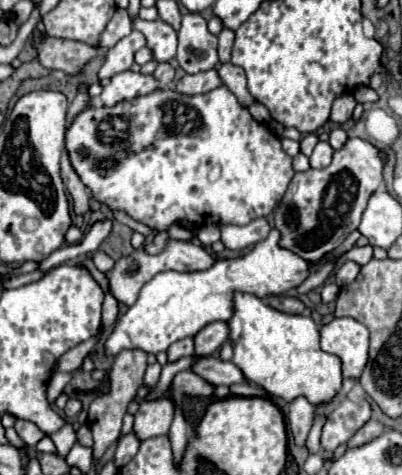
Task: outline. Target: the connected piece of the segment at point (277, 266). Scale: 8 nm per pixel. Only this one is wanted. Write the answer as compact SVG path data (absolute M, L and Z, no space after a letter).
M272 229L270 235L244 257L216 261L210 269L198 273L158 273L142 287L136 303L128 307L128 311L122 313L114 323L114 329L104 341L104 355L118 357L122 351L134 349L142 349L144 353L154 355L166 351L174 341L194 337L204 325L230 319L232 293L242 291L252 293L256 297L286 293L288 289L298 287L312 271L316 271L328 259L332 259L332 255L328 255L316 265L308 265L292 251L278 247L278 231Z

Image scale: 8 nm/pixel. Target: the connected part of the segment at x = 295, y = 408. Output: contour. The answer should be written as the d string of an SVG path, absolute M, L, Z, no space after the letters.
M296 397L290 403L288 421L290 421L290 429L292 429L292 435L294 435L296 443L304 445L306 435L312 427L312 421L314 421L314 405L306 397Z

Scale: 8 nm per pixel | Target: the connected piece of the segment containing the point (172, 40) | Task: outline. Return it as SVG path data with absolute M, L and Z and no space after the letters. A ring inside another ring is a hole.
M134 17L132 27L144 33L148 47L152 51L152 61L170 63L176 57L176 31L168 23L160 19L142 21L140 17Z

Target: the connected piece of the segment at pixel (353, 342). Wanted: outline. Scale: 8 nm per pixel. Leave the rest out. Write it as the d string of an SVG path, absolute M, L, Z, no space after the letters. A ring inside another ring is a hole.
M332 319L320 329L320 347L340 357L342 377L360 379L368 361L368 329L356 319Z

